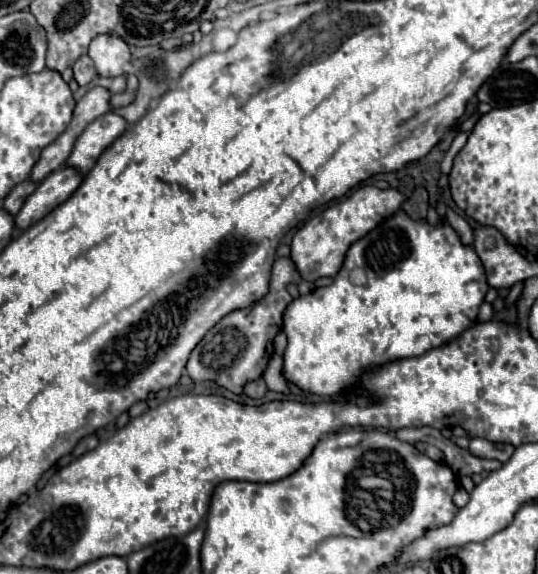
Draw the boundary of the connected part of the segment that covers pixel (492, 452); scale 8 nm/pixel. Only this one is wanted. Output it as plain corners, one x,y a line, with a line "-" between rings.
471,439
469,443
469,453
475,457
483,457
483,459
497,459
501,463
509,461
509,451
503,449
501,445
491,445
491,441
483,441
483,439

